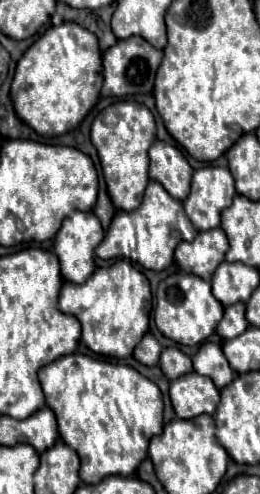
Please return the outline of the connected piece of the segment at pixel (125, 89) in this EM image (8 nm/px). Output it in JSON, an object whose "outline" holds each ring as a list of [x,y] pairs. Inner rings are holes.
{"outline":[[[129,37],[125,41],[119,41],[115,47],[107,49],[103,53],[103,89],[101,93],[105,97],[127,97],[127,95],[139,95],[139,93],[151,93],[157,67],[163,59],[163,51],[149,45],[143,37]]]}

